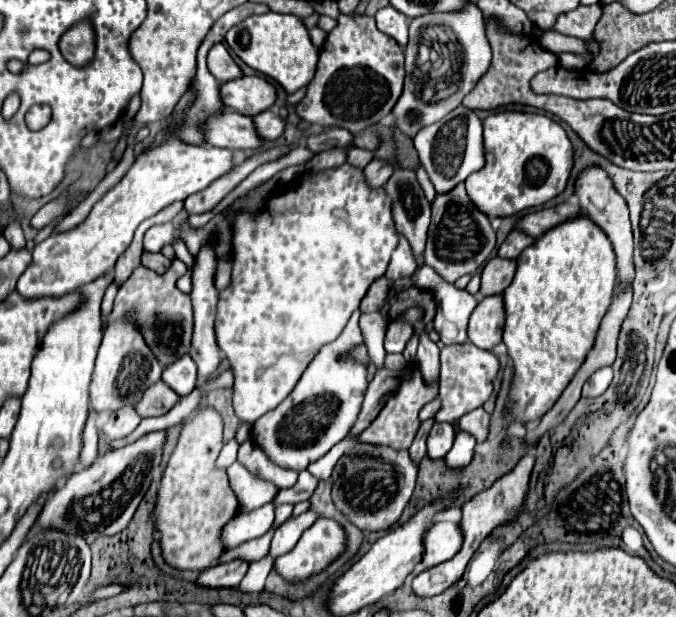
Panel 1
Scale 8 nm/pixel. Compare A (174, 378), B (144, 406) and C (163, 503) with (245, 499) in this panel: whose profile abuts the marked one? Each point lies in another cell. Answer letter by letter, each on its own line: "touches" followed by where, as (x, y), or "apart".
A: apart
B: apart
C: touches (232, 491)

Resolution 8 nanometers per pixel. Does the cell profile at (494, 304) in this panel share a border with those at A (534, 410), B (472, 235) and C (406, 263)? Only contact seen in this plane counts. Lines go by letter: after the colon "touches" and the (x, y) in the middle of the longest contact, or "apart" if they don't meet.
A: touches (504, 317)
B: apart
C: apart

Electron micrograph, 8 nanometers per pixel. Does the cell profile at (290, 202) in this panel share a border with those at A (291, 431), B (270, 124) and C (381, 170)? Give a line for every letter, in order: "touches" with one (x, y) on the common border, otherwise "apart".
A: touches (306, 367)
B: apart
C: touches (366, 183)

